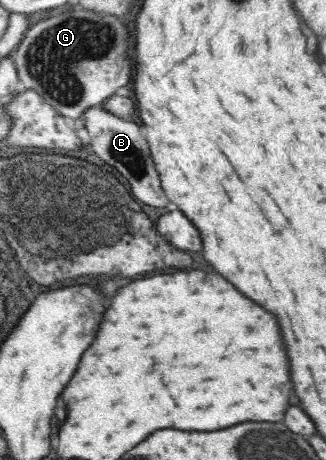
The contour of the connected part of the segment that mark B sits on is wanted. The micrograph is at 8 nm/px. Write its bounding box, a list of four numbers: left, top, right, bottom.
[82,107,168,207]

